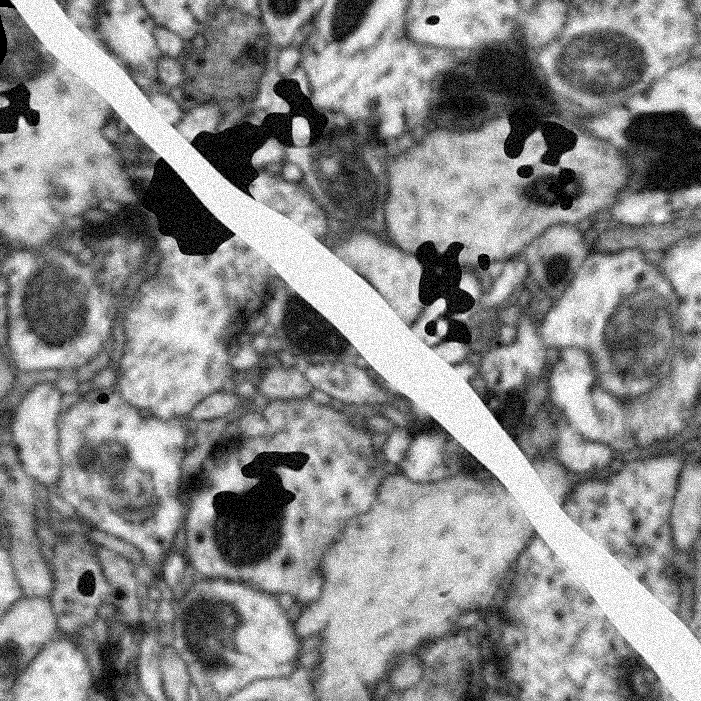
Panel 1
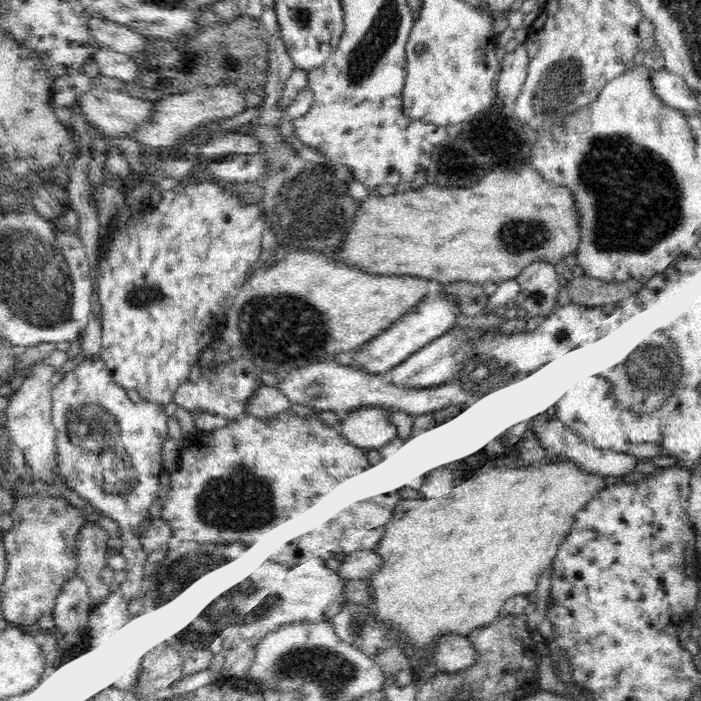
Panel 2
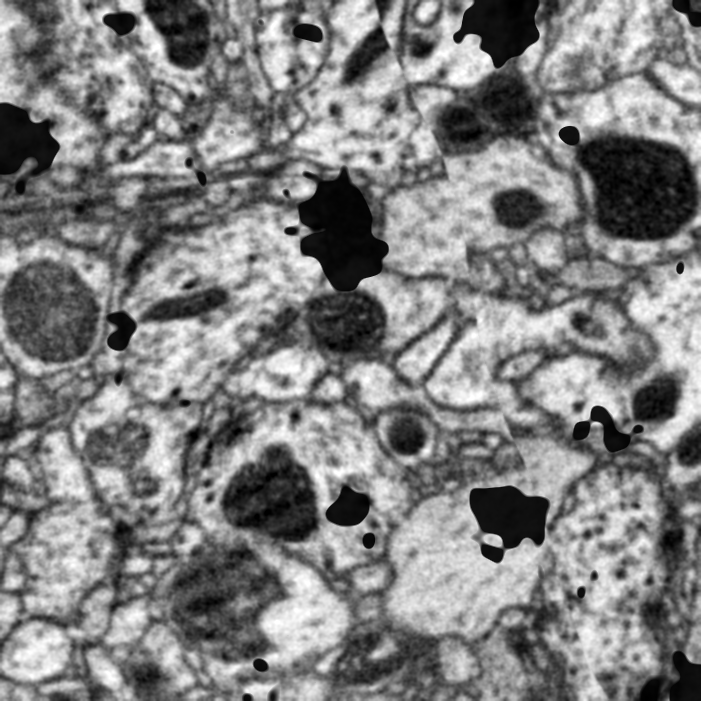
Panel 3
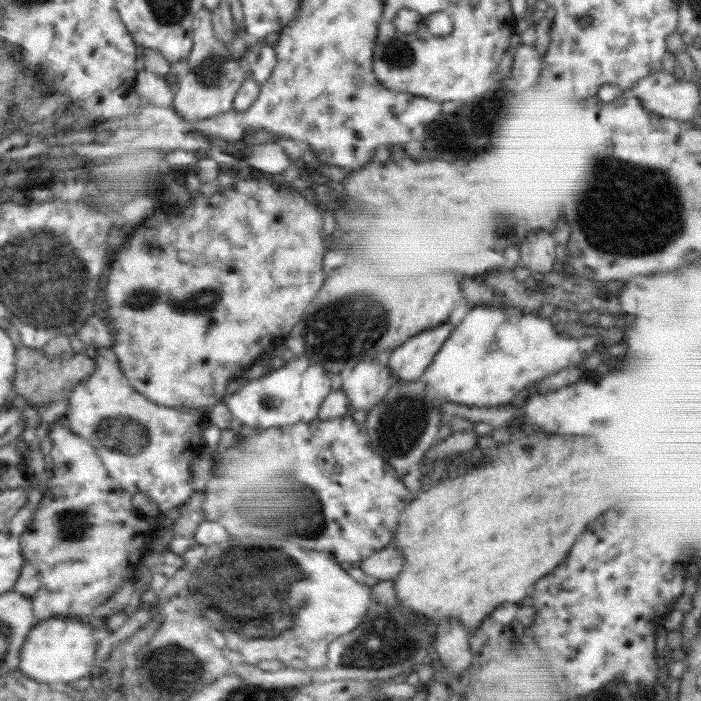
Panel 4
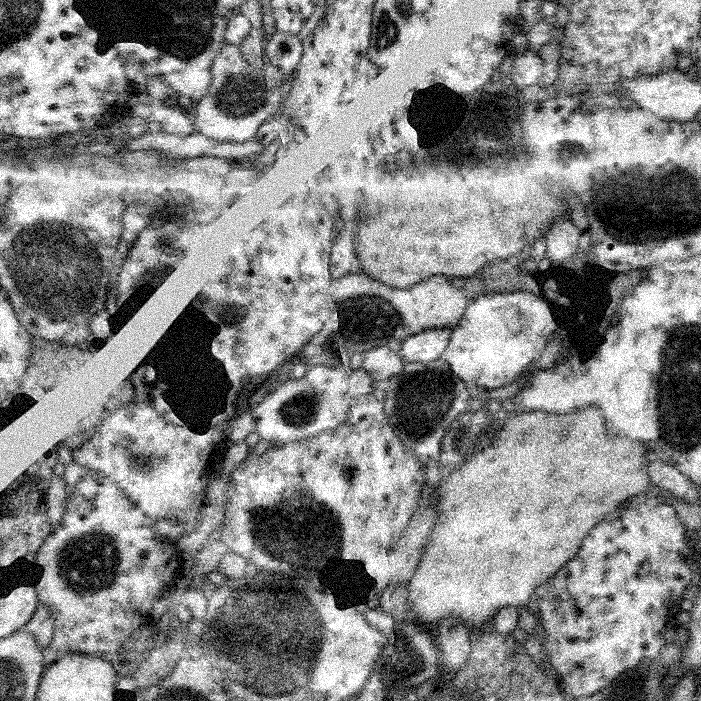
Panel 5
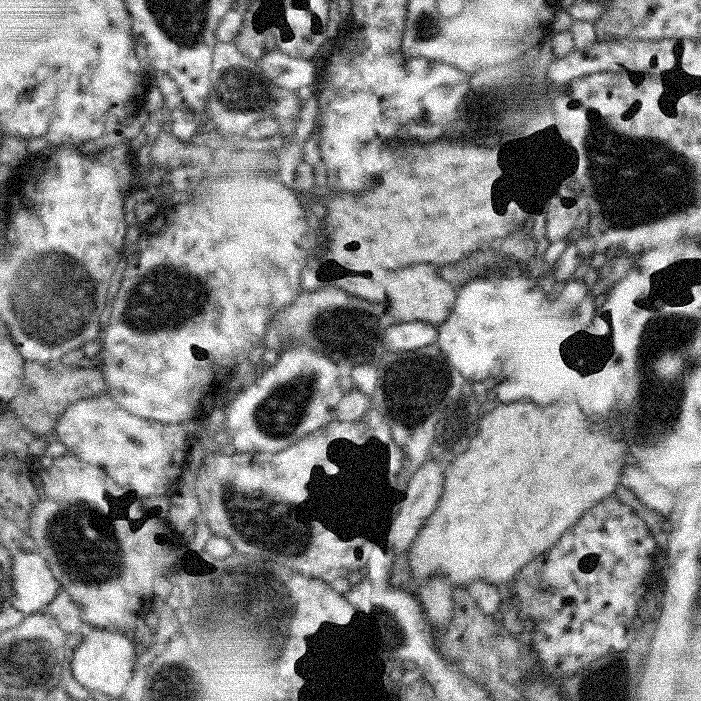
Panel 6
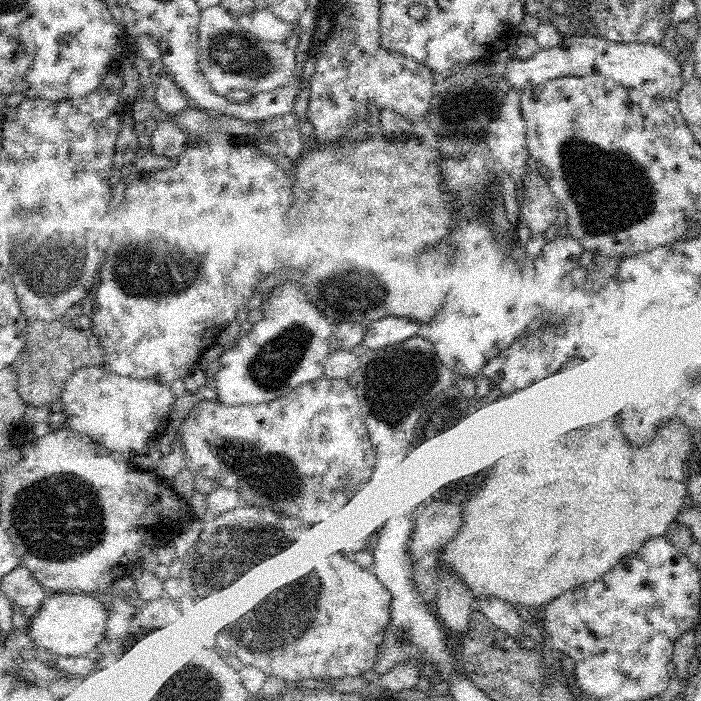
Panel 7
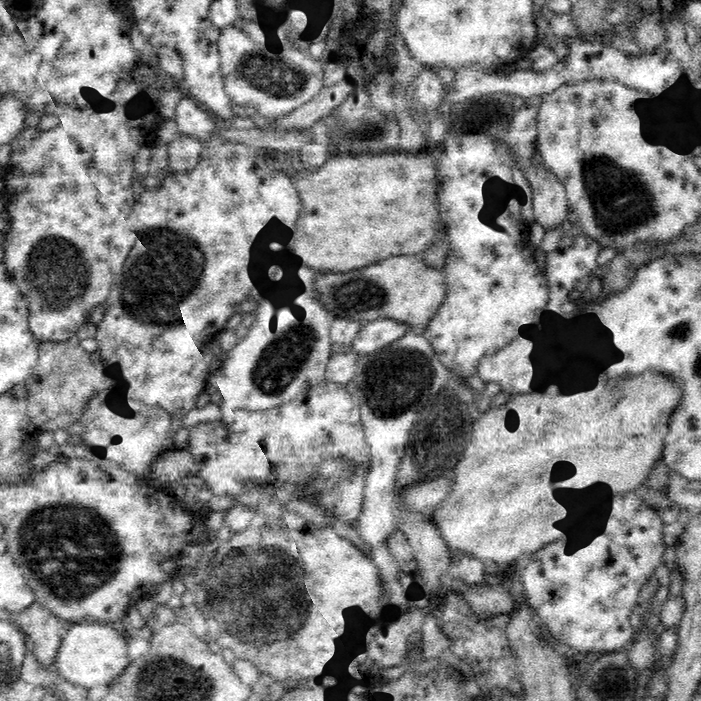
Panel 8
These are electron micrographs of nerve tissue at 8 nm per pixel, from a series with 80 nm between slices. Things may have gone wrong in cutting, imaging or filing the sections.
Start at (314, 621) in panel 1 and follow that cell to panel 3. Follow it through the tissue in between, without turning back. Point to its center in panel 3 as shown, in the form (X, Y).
(373, 578)

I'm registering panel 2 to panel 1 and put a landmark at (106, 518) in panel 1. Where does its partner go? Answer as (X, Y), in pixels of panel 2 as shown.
(85, 493)

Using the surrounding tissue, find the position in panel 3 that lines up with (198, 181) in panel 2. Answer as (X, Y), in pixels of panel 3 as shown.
(244, 207)

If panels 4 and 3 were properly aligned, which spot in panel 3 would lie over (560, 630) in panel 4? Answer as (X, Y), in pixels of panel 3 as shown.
(567, 635)

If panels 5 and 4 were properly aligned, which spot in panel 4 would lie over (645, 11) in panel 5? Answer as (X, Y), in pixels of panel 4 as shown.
(629, 7)

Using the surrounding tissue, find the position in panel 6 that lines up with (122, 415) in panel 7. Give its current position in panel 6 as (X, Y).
(131, 451)

